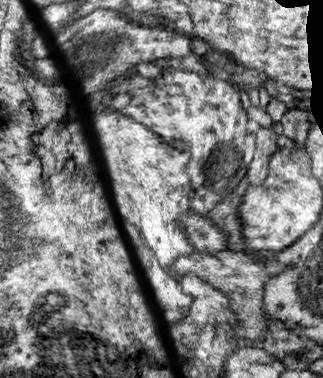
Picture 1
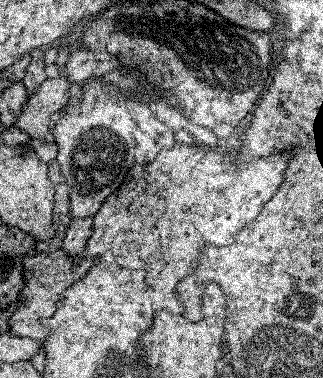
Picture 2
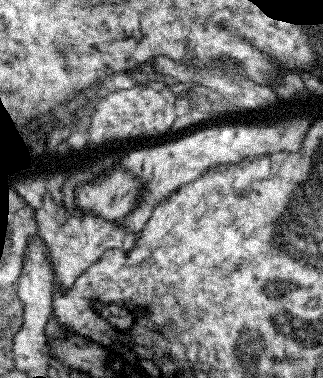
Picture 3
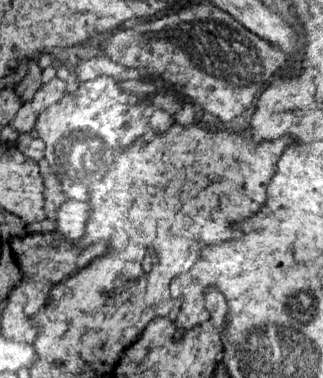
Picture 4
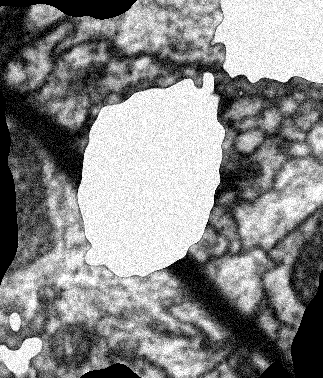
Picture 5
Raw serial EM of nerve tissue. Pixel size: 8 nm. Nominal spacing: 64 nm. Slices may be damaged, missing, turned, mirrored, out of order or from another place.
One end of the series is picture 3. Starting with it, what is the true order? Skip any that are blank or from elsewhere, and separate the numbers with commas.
3, 5, 1, 4, 2

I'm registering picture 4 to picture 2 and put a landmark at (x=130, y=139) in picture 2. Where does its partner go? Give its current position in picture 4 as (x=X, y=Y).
(x=114, y=137)

